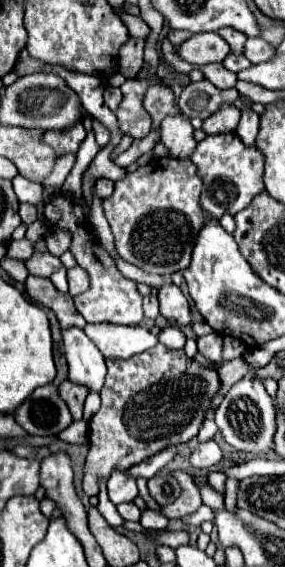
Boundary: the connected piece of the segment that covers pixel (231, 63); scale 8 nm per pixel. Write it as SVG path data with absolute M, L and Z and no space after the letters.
M230 53L225 59L224 63L222 63L226 69L230 69L232 73L238 73L238 71L242 71L243 69L248 69L252 63L246 59L246 57L236 57L235 54Z

